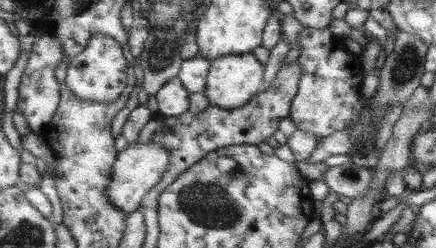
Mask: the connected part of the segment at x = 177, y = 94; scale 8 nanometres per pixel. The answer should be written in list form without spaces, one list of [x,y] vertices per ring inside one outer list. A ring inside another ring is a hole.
[[[179,76],[172,77],[157,93],[158,114],[177,117],[190,111],[190,91]]]

